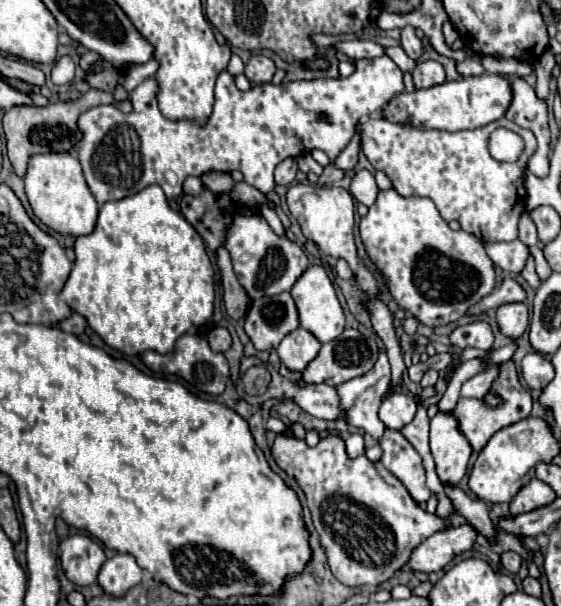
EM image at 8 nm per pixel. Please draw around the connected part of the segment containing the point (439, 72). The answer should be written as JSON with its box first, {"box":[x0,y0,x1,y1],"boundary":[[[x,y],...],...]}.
{"box":[413,61,445,89],"boundary":[[[423,61],[417,63],[417,67],[413,69],[413,83],[415,89],[425,89],[425,87],[433,87],[445,81],[445,69],[441,63],[437,61]]]}

